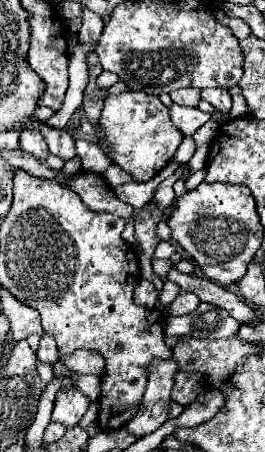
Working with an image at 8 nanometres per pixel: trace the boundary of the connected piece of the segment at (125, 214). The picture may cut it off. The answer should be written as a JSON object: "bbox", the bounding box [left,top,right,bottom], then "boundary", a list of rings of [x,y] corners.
{"bbox":[70,172,135,246],"boundary":[[[78,172],[78,174],[72,176],[70,190],[74,190],[90,210],[94,210],[94,212],[112,212],[112,214],[124,218],[126,224],[121,237],[130,246],[135,243],[134,224],[131,221],[134,208],[120,202],[112,194],[112,188],[106,186],[102,176],[92,174],[92,172]]]}

